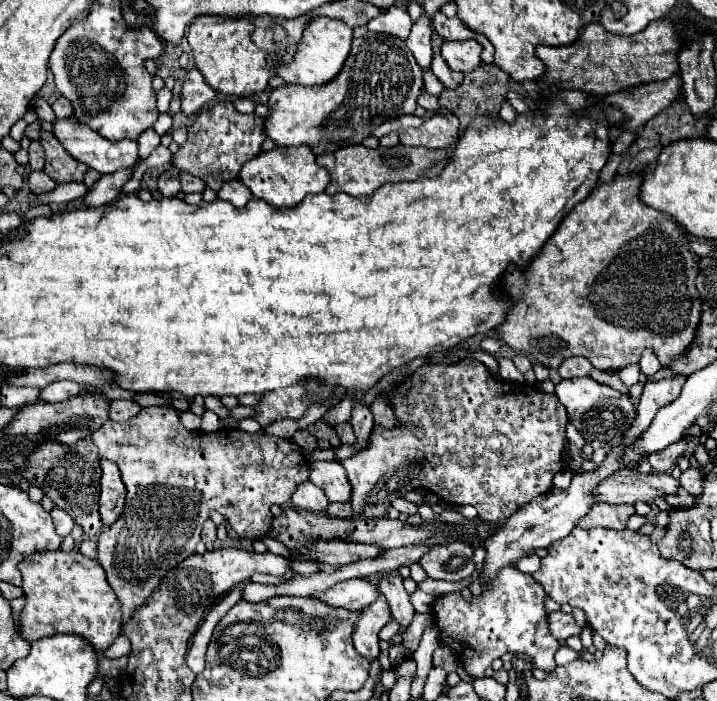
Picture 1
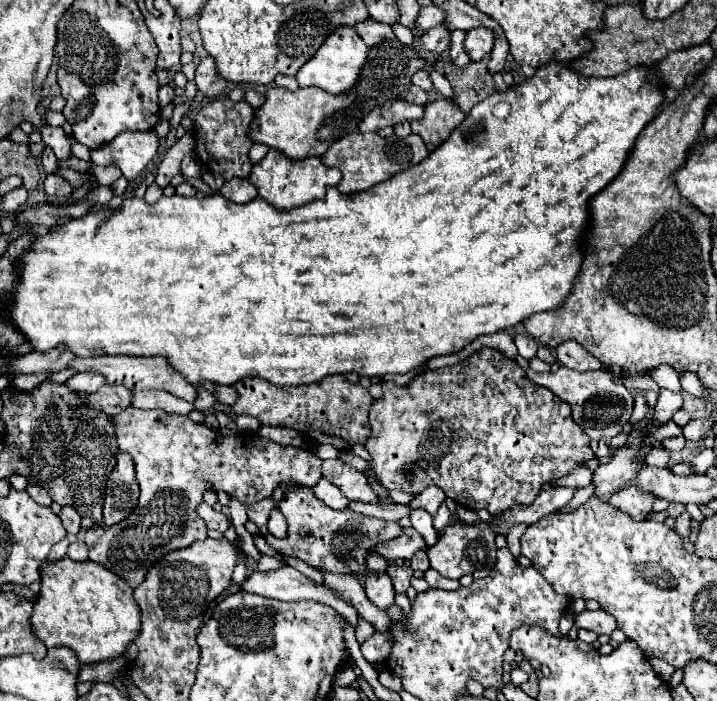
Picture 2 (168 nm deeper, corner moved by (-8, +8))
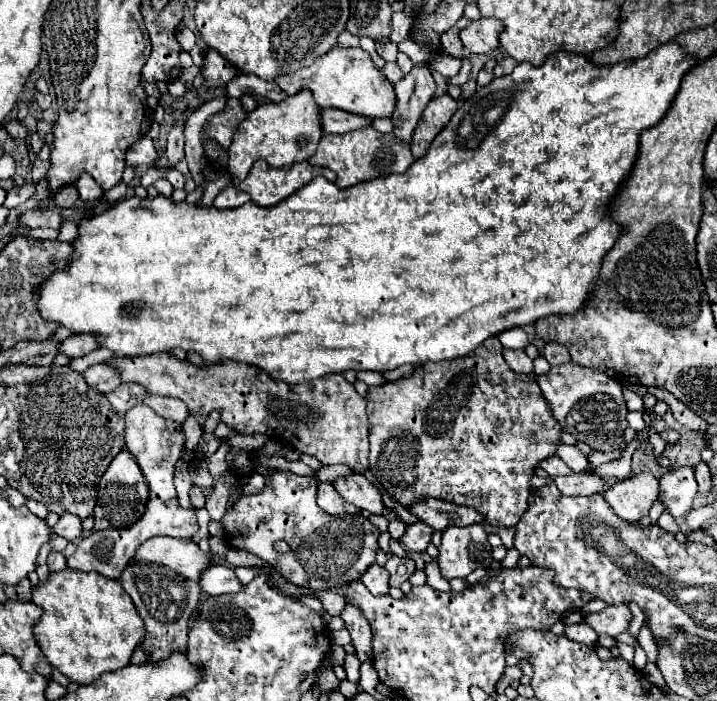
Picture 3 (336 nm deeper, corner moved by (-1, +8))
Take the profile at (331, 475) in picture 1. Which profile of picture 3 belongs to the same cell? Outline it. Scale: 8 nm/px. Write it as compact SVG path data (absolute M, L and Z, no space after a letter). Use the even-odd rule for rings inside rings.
M351 473L345 477L339 477L333 487L337 489L337 493L351 505L359 507L365 513L375 513L381 515L385 505L383 505L383 495L379 491L379 487L369 481L365 475L361 473Z

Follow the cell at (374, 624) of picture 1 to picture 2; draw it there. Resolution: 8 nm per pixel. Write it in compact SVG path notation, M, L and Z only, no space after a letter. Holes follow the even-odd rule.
M370 573L364 583L364 589L366 589L366 597L378 609L386 611L388 607L394 605L394 587L386 573Z

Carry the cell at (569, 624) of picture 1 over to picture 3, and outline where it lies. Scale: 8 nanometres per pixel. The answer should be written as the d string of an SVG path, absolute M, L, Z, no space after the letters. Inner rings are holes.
M607 605L603 611L587 615L585 623L591 625L599 635L605 633L605 635L615 637L629 629L631 619L633 619L633 615L627 605Z

